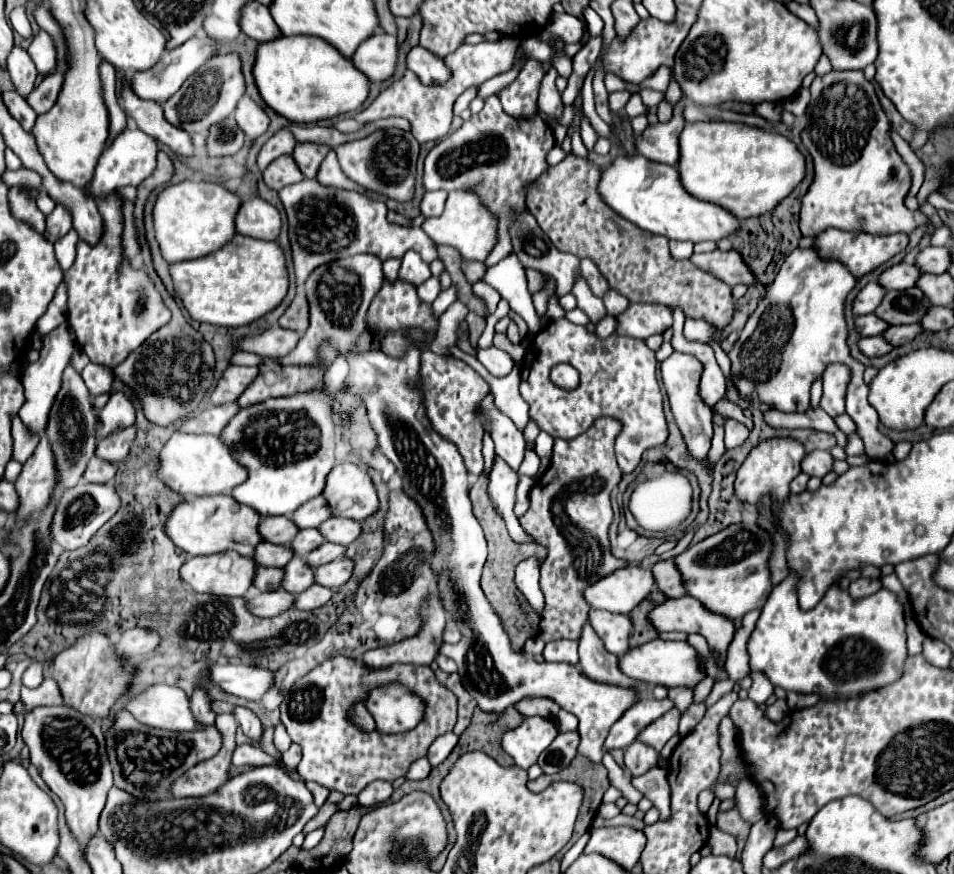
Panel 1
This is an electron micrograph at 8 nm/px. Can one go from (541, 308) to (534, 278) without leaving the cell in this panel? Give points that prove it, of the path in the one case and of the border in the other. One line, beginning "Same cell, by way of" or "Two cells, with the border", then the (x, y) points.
Two cells, with the border (532, 294), (538, 293), (543, 288), (546, 281)

